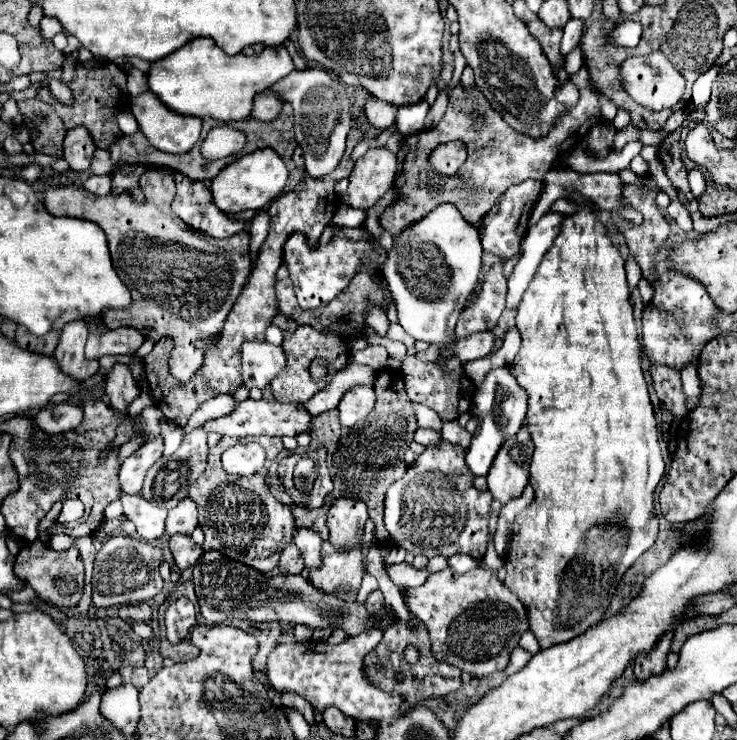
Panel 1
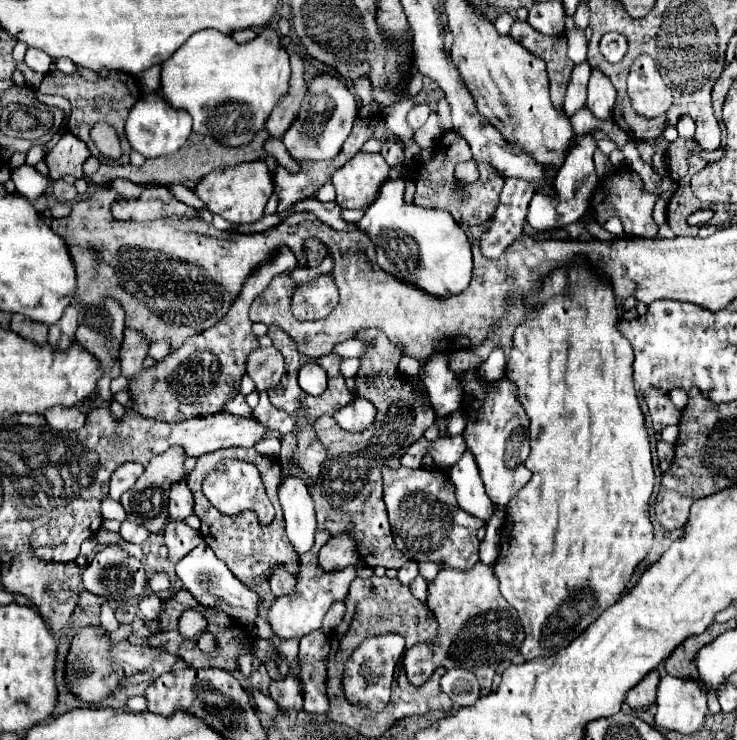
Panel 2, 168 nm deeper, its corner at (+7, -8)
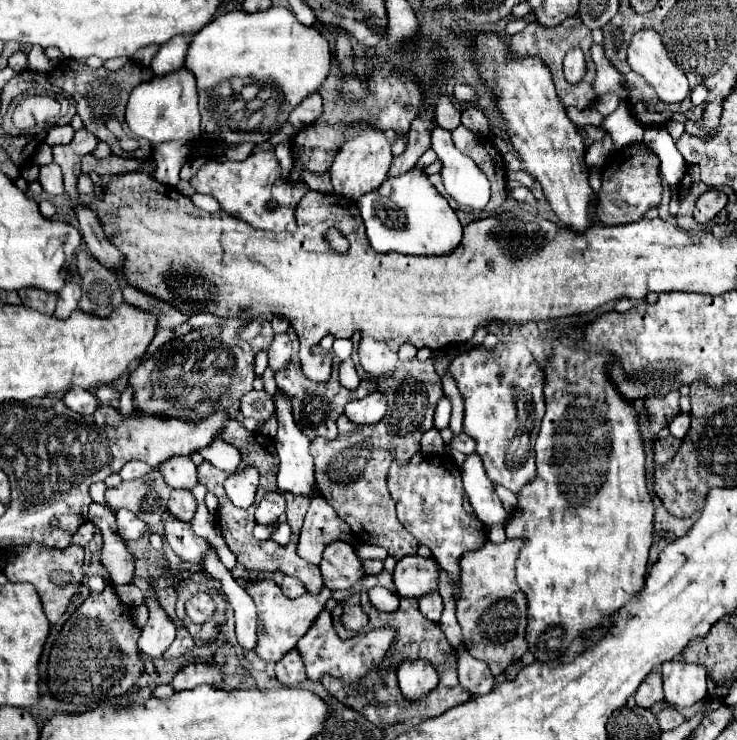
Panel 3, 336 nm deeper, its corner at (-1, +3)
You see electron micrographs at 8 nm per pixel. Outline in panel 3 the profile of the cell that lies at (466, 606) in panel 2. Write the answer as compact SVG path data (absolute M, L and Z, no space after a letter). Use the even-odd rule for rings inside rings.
M509 539L499 545L487 541L481 549L461 557L461 577L457 581L461 589L461 597L457 599L461 617L457 621L463 629L467 651L475 659L485 661L493 675L501 675L507 665L527 651L527 599L515 581L515 561L521 545L521 541Z

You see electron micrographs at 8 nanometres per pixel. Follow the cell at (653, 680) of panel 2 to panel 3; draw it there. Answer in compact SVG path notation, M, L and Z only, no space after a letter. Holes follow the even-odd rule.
M657 669L649 673L649 677L645 677L645 681L641 683L641 689L637 689L635 693L635 701L645 709L649 709L657 701L663 701L663 681Z

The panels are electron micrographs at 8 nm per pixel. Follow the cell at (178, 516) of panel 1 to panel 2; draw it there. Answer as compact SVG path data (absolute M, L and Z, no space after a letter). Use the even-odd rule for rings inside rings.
M181 480L171 486L167 508L171 520L185 520L189 514L193 514L193 492L189 490L187 480Z

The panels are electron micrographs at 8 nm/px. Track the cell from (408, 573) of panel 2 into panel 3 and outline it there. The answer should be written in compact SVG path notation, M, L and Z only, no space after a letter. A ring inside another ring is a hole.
M419 555L403 557L397 561L393 571L393 581L401 597L421 597L437 587L437 569L435 559L425 559Z

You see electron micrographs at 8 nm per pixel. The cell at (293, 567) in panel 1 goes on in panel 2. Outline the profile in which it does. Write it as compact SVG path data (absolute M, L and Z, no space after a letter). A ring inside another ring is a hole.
M277 570L277 572L269 578L269 582L271 582L271 592L273 592L275 596L293 594L295 584L297 584L295 576L289 574L289 572L285 572L285 570Z

